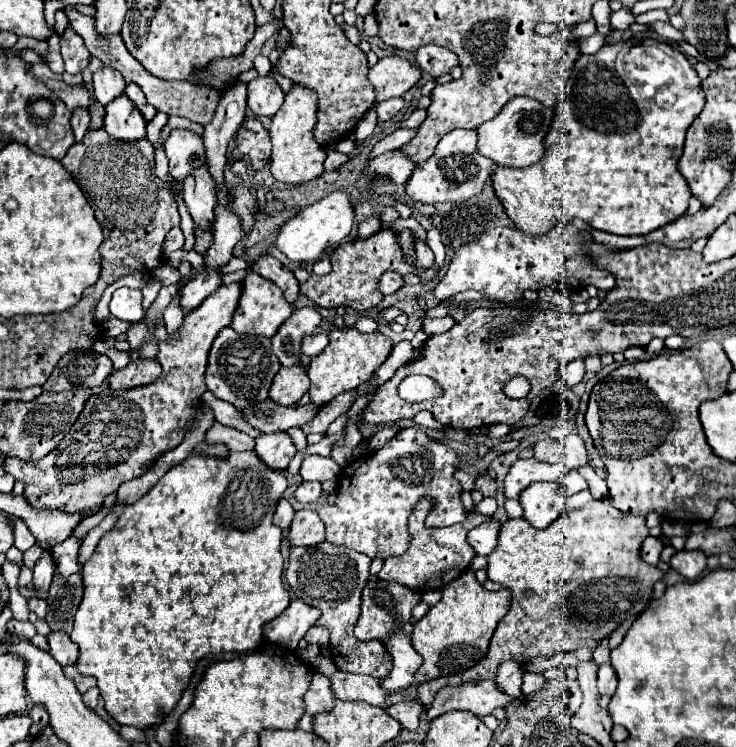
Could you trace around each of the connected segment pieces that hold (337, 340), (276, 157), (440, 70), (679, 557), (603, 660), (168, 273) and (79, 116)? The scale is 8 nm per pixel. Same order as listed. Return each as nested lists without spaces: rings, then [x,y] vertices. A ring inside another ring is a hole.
[[[335,327],[333,331],[329,331],[329,345],[319,355],[315,355],[307,367],[307,375],[311,379],[311,387],[309,387],[311,401],[315,405],[325,405],[339,393],[351,391],[361,383],[369,381],[375,369],[387,359],[391,347],[393,347],[391,339],[379,331],[361,333],[355,327],[343,327],[343,329]]]
[[[295,85],[291,93],[285,95],[285,103],[281,109],[271,117],[271,173],[277,181],[289,183],[289,185],[301,185],[317,179],[323,173],[323,161],[325,161],[325,149],[313,139],[313,125],[315,125],[315,113],[317,113],[317,95],[315,91]]]
[[[431,43],[431,45],[423,45],[415,51],[415,63],[419,69],[427,71],[435,79],[439,75],[449,73],[455,65],[459,65],[459,59],[453,51]]]
[[[677,551],[673,557],[671,557],[671,567],[681,573],[685,579],[689,581],[695,581],[699,579],[699,575],[705,571],[705,553],[703,551]]]
[[[607,637],[598,643],[597,647],[593,652],[592,657],[595,663],[597,663],[597,666],[601,667],[601,665],[609,664],[610,662],[609,654],[610,654],[609,639]]]
[[[161,263],[157,269],[153,269],[153,279],[157,279],[161,285],[177,285],[181,281],[181,275],[177,269]]]
[[[75,109],[71,117],[71,129],[75,133],[75,141],[81,141],[83,135],[89,129],[89,111],[87,109]]]

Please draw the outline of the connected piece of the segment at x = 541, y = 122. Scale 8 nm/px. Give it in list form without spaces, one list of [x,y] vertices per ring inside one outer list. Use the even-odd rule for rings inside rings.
[[[513,97],[499,111],[497,117],[493,117],[491,121],[487,121],[475,129],[477,137],[479,137],[477,149],[481,155],[493,159],[501,167],[515,167],[515,169],[531,167],[545,153],[543,139],[551,127],[553,115],[555,115],[553,109],[545,107],[543,103],[539,103],[531,97]]]

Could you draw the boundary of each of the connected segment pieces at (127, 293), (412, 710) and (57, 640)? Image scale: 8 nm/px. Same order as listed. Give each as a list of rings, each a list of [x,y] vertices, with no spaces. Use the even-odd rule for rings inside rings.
[[[121,287],[113,293],[113,299],[109,303],[111,315],[129,323],[141,321],[145,317],[145,309],[143,309],[143,293],[141,289],[129,289],[129,287]]]
[[[405,701],[405,705],[393,705],[387,709],[387,713],[401,723],[401,727],[415,731],[419,725],[419,713],[423,711],[419,701]]]
[[[49,633],[49,647],[51,647],[51,655],[55,657],[57,663],[61,663],[63,667],[65,665],[71,665],[77,661],[77,643],[71,641],[69,635],[65,633]]]

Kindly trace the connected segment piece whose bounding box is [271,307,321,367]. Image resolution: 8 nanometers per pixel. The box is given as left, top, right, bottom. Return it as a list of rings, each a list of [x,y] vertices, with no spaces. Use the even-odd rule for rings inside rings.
[[[301,307],[295,309],[293,315],[279,327],[279,331],[271,337],[271,343],[283,367],[301,361],[301,353],[299,353],[301,341],[305,335],[311,335],[319,323],[321,323],[321,315],[315,307]]]

